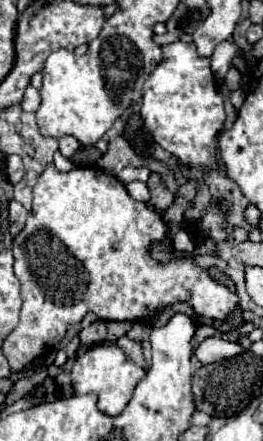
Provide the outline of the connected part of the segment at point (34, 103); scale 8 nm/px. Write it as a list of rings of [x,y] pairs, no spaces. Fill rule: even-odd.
[[[29,86],[29,88],[25,90],[25,96],[23,96],[23,100],[21,100],[21,108],[23,108],[25,112],[35,112],[35,110],[39,108],[39,92],[37,92],[33,86]]]

